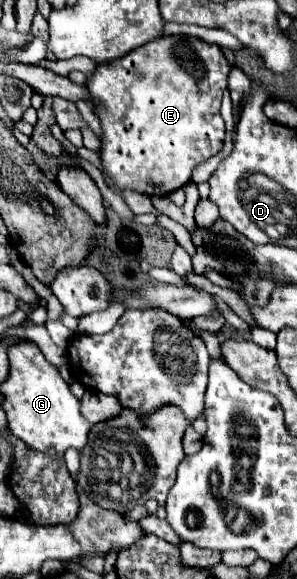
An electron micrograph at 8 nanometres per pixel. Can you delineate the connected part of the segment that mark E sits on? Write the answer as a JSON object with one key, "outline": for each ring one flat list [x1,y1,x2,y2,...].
{"outline":[[190,35,160,37,116,61,100,63,86,87,92,95,94,113,102,125,102,145,98,155,102,159,108,187,120,195,130,189,148,197,166,197,188,185,192,181,192,171,206,159,214,157,224,145,220,103,230,69,232,67,220,45,210,45]]}

